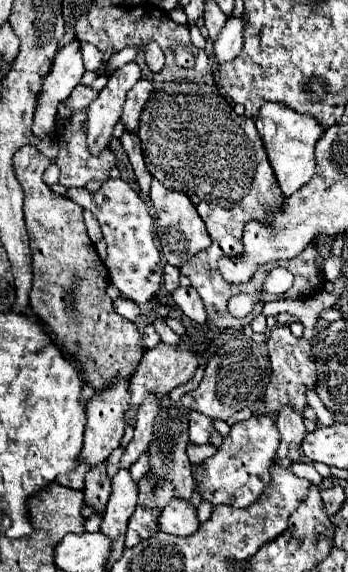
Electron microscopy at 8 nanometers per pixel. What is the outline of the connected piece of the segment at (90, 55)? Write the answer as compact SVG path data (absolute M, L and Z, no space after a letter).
M82 43L82 57L84 57L84 67L88 71L98 71L104 63L104 55L90 43Z

